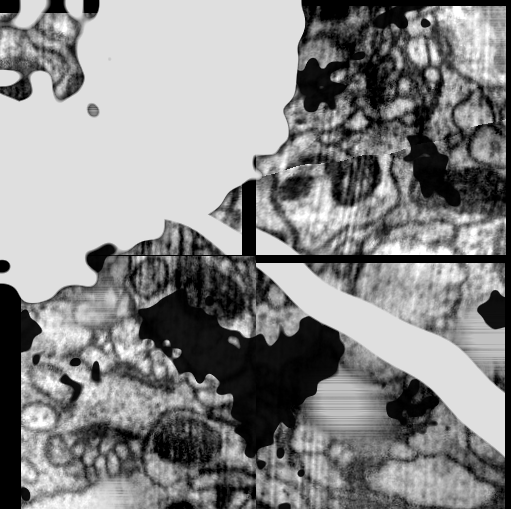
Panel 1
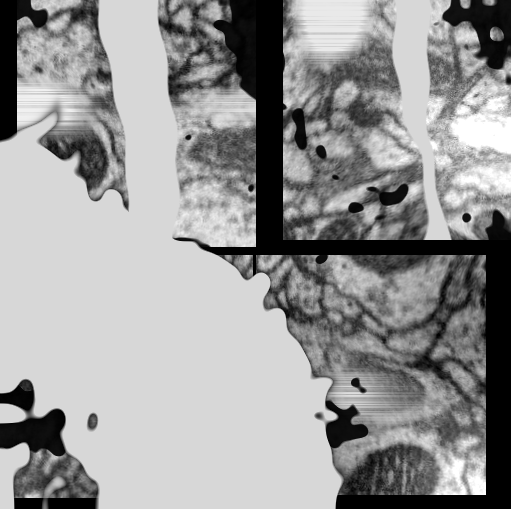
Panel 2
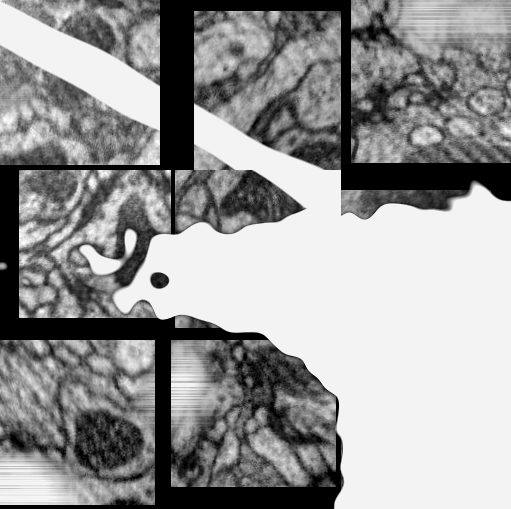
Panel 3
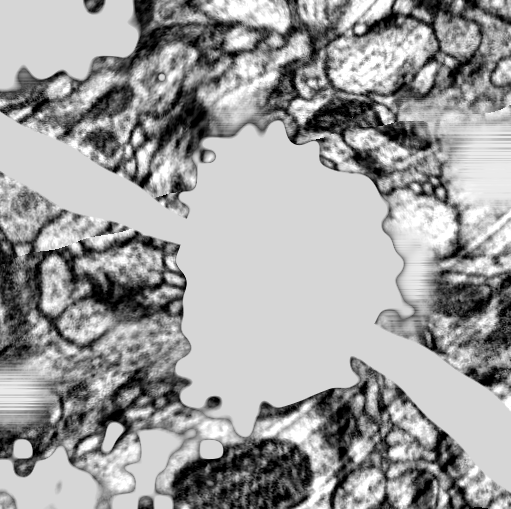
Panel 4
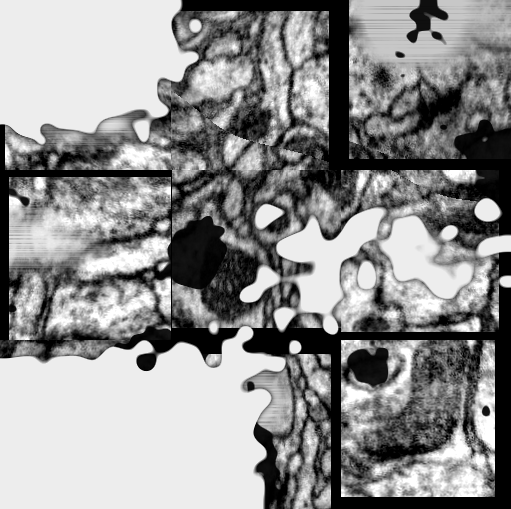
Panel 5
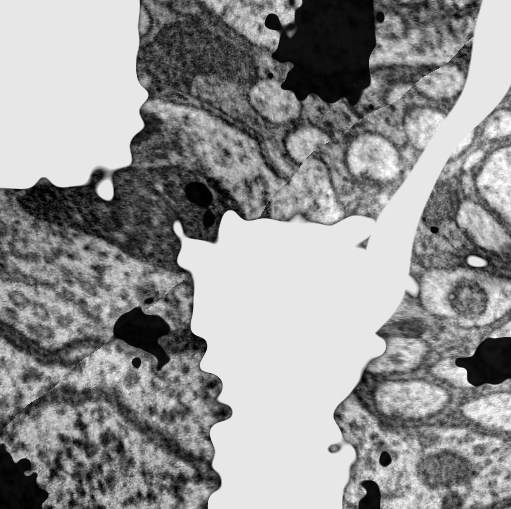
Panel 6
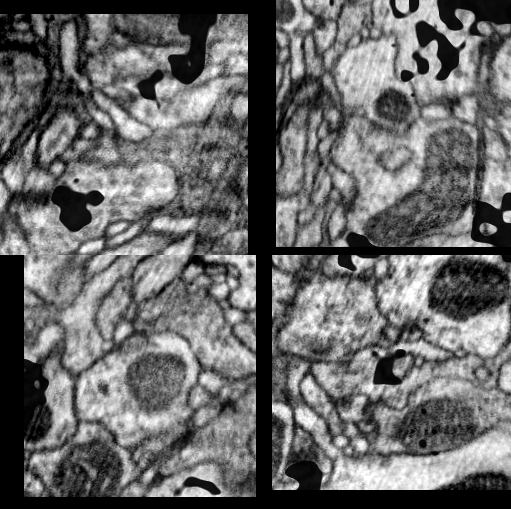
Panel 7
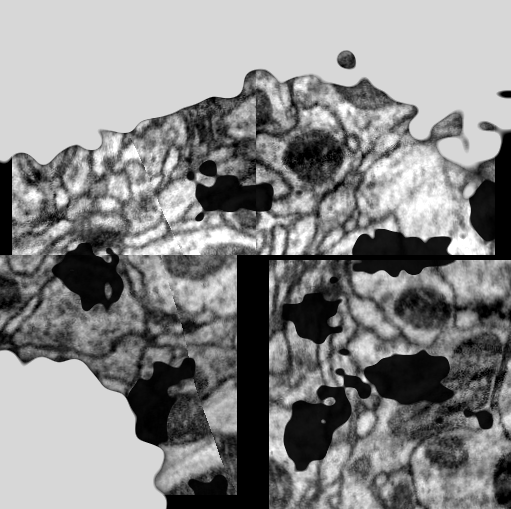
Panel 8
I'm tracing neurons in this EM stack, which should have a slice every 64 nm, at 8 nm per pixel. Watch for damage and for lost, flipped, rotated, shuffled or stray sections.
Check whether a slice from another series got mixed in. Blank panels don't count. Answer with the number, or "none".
6

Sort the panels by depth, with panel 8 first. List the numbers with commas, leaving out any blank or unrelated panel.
8, 7, 5, 4, 3, 2, 1

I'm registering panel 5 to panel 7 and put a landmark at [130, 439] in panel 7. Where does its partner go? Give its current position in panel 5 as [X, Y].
[355, 121]

